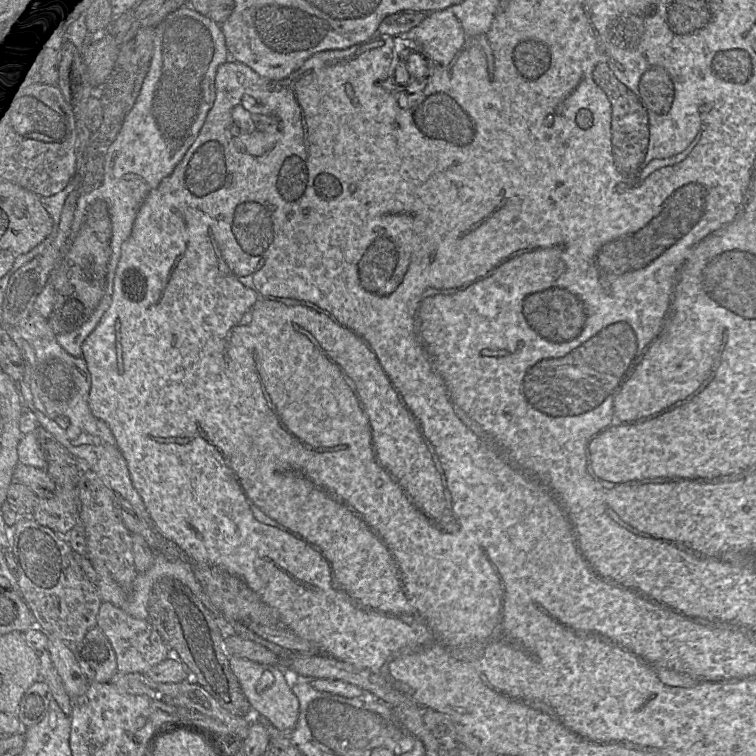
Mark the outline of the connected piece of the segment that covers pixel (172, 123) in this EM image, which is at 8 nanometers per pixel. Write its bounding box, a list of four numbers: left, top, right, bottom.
[55,5,228,357]

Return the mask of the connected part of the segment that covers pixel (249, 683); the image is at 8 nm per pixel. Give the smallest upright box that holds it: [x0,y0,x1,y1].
[230,657,299,733]

